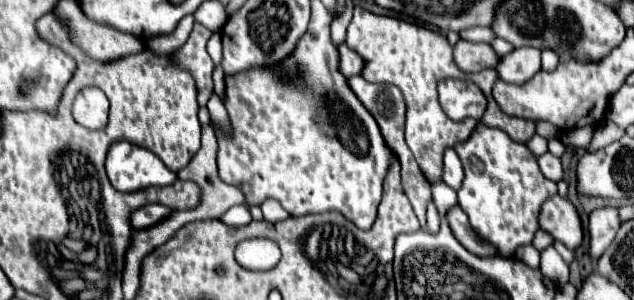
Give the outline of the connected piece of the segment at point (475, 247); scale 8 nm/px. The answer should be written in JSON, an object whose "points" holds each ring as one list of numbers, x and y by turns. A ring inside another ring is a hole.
{"points":[[459,205,451,207,445,217,447,217,447,223,449,223,455,239,457,239,467,251,471,251,471,253,475,253,475,255,479,255,479,257,495,255,495,249,493,249,489,243,483,243,483,241,475,235,475,231,471,231,471,225,469,225,469,221,467,221,467,215,463,213,463,209,461,209]]}

